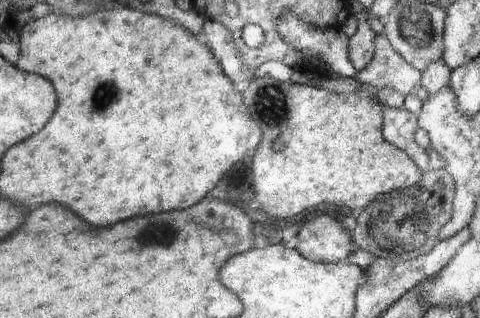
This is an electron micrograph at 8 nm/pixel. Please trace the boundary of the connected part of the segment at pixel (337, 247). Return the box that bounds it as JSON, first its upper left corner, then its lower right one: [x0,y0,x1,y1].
[297,216,355,263]

